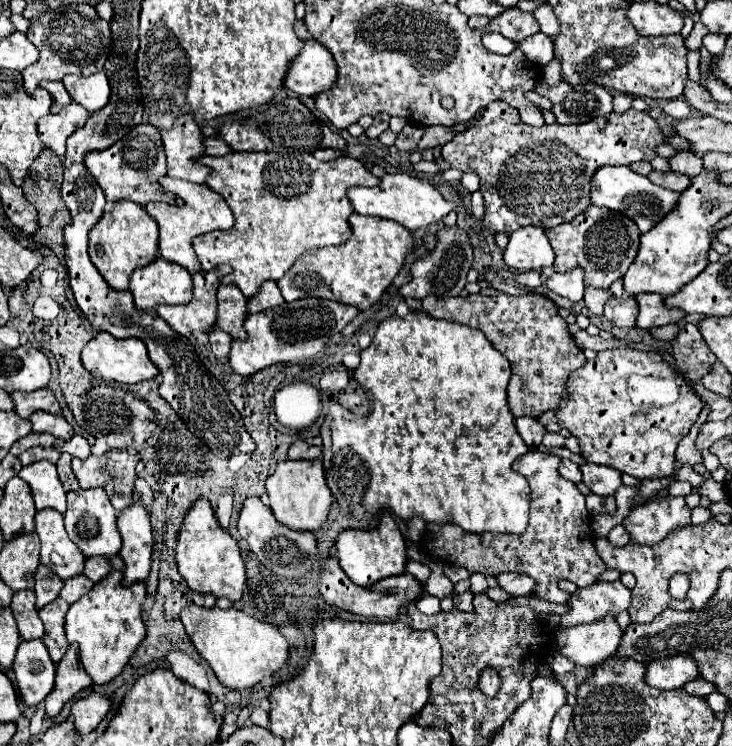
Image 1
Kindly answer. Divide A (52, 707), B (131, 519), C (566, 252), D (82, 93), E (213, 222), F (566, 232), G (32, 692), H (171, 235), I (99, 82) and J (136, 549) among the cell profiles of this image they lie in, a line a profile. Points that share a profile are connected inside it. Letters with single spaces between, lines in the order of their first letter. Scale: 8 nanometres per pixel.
A
B J
C F
D I
E H
G

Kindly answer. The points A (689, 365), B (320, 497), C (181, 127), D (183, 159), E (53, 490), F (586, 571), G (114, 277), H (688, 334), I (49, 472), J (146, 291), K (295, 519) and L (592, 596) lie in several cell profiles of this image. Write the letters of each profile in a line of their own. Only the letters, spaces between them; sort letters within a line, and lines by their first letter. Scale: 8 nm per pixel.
A H
B K
C D
E I
F
G
J
L

